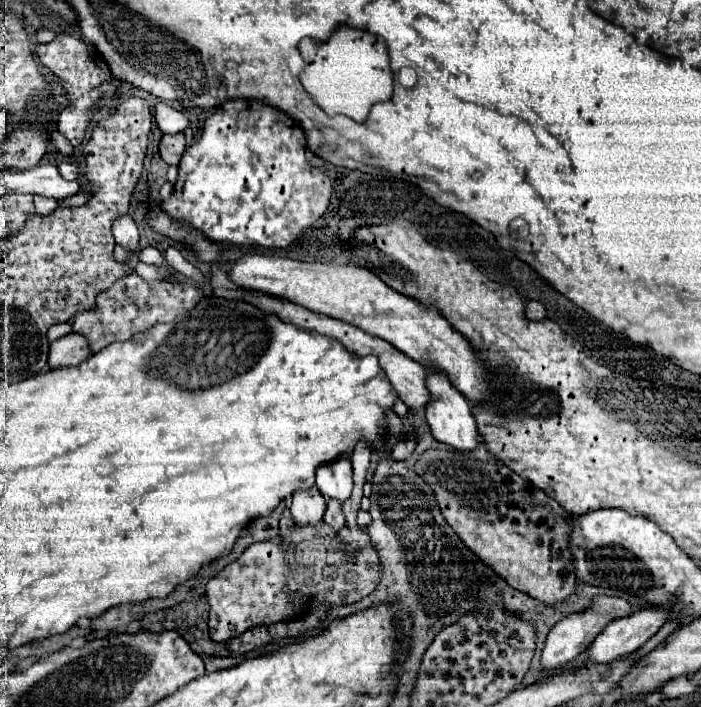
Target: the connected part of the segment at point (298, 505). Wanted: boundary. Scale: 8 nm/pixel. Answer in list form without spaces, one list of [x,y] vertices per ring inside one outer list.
[[[310,488],[310,490],[300,490],[292,494],[292,506],[290,512],[294,516],[296,526],[306,526],[306,524],[314,524],[320,522],[326,510],[326,500],[324,496],[320,496],[318,488]]]

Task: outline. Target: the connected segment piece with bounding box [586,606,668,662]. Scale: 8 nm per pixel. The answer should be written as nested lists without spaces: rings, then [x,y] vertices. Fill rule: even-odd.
[[[642,608],[626,618],[614,620],[596,636],[596,640],[586,650],[586,660],[590,662],[612,662],[624,654],[636,652],[644,646],[666,622],[668,614],[664,608]]]

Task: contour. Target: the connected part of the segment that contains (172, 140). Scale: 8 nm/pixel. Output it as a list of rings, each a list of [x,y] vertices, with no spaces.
[[[164,134],[160,140],[160,158],[170,164],[170,166],[178,166],[182,154],[184,154],[184,134]]]

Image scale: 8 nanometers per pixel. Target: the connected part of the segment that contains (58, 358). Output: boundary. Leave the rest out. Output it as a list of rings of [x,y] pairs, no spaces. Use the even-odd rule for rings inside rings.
[[[72,332],[50,344],[48,366],[50,368],[76,366],[76,364],[82,364],[82,360],[88,360],[90,356],[92,356],[92,352],[88,348],[88,340],[84,336]]]

